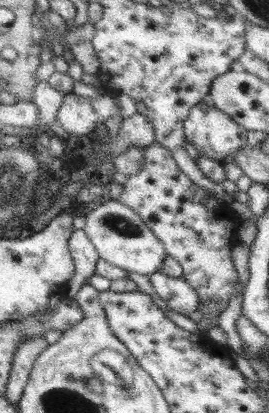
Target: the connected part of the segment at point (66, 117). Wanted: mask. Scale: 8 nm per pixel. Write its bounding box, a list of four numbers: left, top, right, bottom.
[56,94,99,135]

